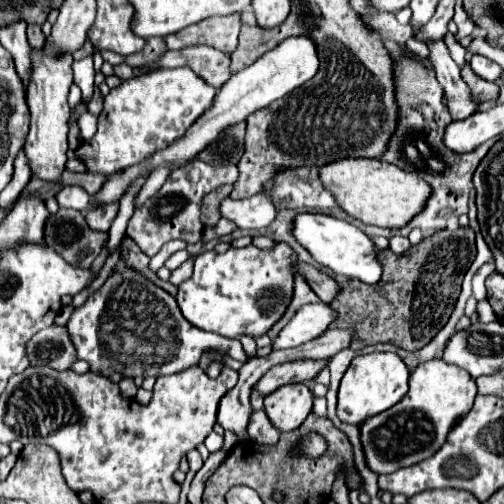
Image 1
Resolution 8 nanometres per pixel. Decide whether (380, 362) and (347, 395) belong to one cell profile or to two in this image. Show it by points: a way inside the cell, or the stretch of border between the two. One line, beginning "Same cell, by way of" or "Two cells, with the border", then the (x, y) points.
Same cell, by way of (363, 381)

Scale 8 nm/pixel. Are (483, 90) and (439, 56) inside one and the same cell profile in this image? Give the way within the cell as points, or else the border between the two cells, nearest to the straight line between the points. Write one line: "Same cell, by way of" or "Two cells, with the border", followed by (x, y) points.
Two cells, with the border (461, 69), (464, 82), (471, 88), (471, 93), (475, 96), (475, 99), (481, 103)

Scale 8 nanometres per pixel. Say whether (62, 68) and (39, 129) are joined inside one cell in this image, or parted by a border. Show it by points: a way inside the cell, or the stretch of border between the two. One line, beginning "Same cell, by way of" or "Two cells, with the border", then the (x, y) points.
Same cell, by way of (57, 99)

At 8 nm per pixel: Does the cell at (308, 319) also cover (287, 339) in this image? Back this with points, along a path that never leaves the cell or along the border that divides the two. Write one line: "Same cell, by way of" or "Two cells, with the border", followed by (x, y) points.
Same cell, by way of (297, 330)

